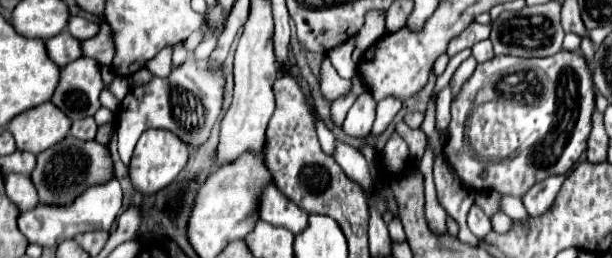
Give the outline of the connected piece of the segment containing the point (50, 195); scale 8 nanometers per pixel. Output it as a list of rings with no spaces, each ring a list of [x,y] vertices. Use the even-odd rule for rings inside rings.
[[[67,135],[65,141],[37,155],[37,167],[33,169],[31,179],[35,183],[41,203],[69,205],[73,203],[73,199],[77,199],[77,195],[81,195],[81,191],[85,191],[85,187],[93,187],[93,183],[105,183],[107,179],[113,179],[111,151],[95,139],[81,141],[73,135]]]

